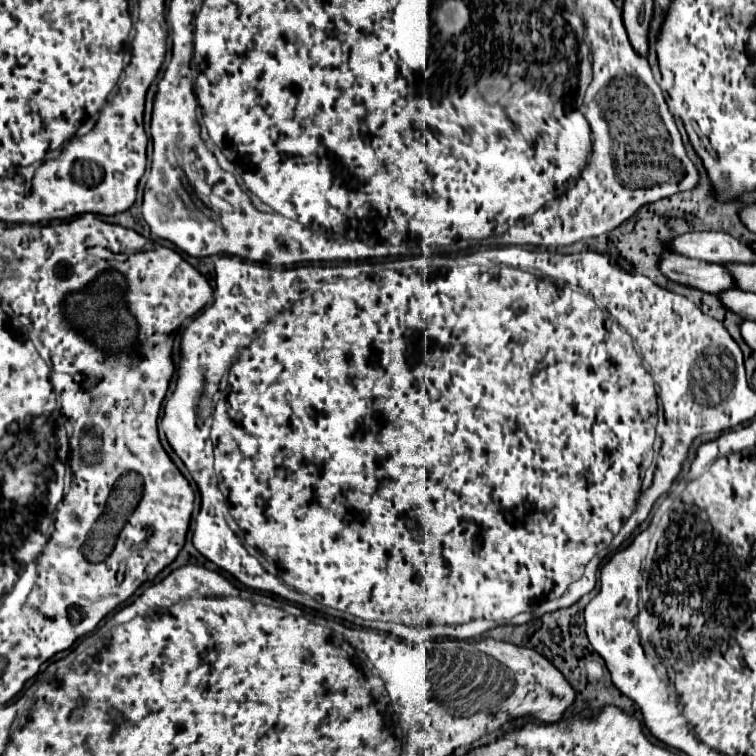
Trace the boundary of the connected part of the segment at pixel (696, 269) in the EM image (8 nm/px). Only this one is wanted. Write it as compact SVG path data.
M675 252L661 254L659 270L665 278L669 278L677 284L691 286L691 288L697 288L697 290L709 292L709 294L717 294L725 288L735 286L733 278L725 272L723 266L687 258L687 256L681 256Z

